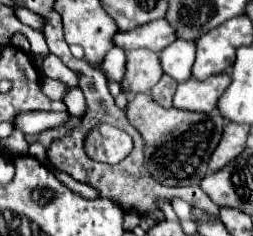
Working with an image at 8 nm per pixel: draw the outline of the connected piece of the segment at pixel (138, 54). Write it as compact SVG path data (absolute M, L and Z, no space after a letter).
M135 49L125 55L127 55L127 63L125 63L125 77L121 81L121 89L133 95L149 93L151 87L163 75L157 53L147 49Z

